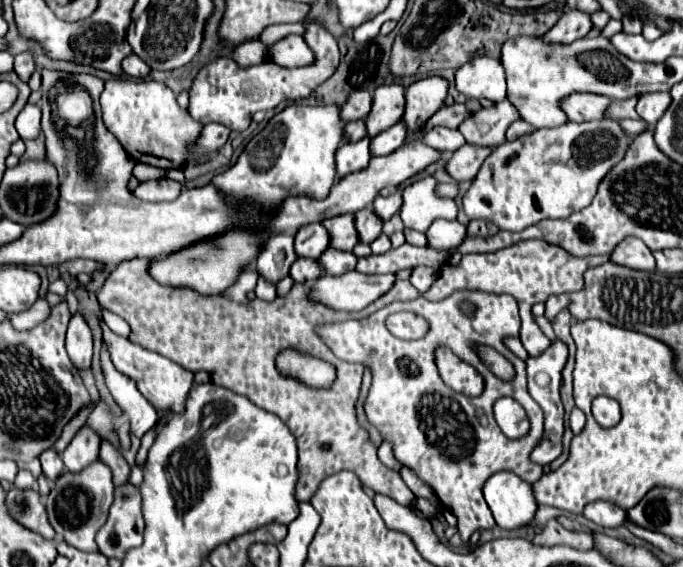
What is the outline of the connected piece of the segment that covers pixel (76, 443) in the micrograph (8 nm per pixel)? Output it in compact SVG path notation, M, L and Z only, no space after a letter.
M84 425L62 453L66 469L82 471L84 467L88 467L92 461L98 459L98 447L100 447L100 437L96 435L96 431L92 431L92 427Z

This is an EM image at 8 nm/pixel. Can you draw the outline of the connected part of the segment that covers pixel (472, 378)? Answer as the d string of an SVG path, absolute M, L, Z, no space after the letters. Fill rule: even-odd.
M436 347L434 357L440 377L450 389L464 393L468 397L478 397L484 391L482 375L474 367L458 359L448 347Z

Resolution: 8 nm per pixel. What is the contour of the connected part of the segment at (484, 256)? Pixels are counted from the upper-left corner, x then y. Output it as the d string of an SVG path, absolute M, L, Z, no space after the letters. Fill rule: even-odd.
M528 239L514 243L506 249L494 251L494 253L472 253L464 255L462 263L458 267L442 265L440 275L436 283L430 287L428 293L424 293L426 299L444 299L450 293L458 289L480 289L490 293L508 293L512 295L519 305L521 318L520 338L523 346L531 357L536 357L550 347L550 339L544 337L540 327L534 321L532 305L538 301L546 301L552 293L568 293L568 291L580 291L582 289L582 275L588 267L602 265L610 261L610 255L586 255L576 257L562 247L556 247L552 243L546 243L542 239Z

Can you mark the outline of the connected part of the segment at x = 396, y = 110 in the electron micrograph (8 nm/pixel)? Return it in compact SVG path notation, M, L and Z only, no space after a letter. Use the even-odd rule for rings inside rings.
M398 83L378 87L374 91L372 109L366 117L368 137L376 137L380 131L398 123L404 115L404 87Z

